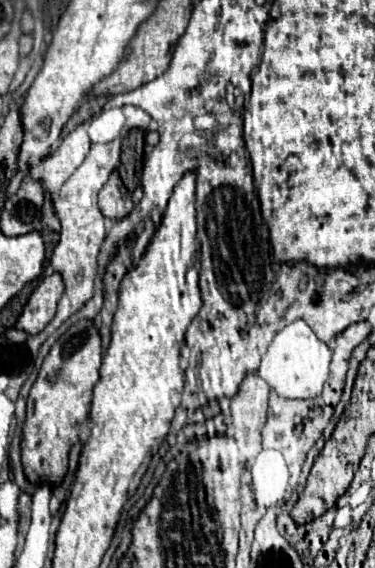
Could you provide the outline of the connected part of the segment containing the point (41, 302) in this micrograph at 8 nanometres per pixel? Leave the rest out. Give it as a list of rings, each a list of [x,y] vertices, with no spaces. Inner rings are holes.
[[[52,273],[50,277],[44,277],[40,285],[34,289],[34,293],[30,295],[28,303],[24,305],[16,321],[16,329],[26,331],[28,335],[36,335],[38,331],[42,331],[56,315],[56,305],[62,291],[64,287],[62,287],[60,273]]]

